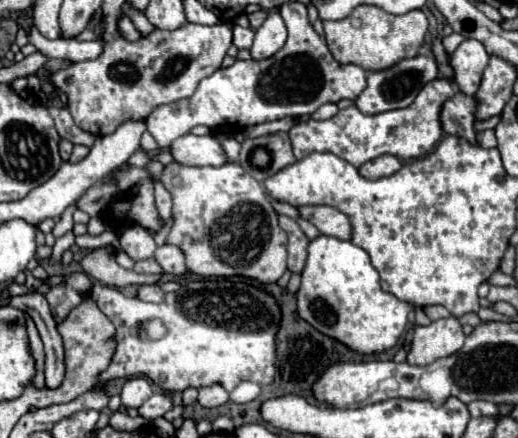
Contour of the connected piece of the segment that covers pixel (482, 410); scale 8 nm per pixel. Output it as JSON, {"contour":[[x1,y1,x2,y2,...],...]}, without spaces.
{"contour":[[475,400,469,404,469,412,473,418,479,416,497,416,497,406,493,402,485,402,485,400]]}

